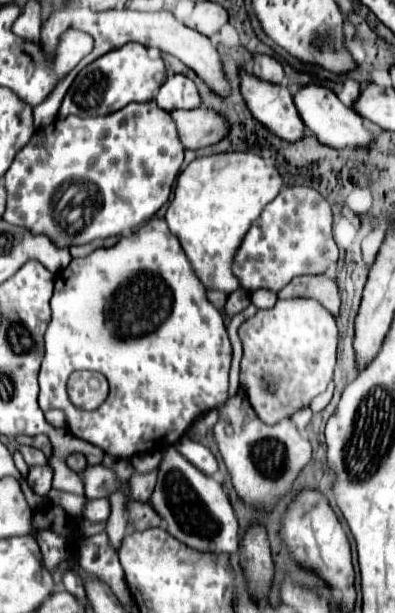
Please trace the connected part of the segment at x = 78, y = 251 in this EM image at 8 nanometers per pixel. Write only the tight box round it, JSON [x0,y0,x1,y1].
[71,238,117,258]

